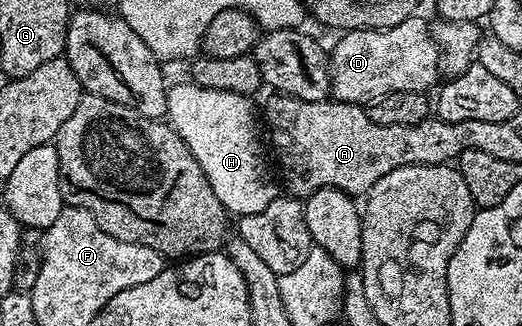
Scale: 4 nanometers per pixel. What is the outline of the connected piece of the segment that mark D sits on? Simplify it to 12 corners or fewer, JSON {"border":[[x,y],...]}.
{"border":[[422,17],[339,34],[330,93],[365,105],[439,82]]}

